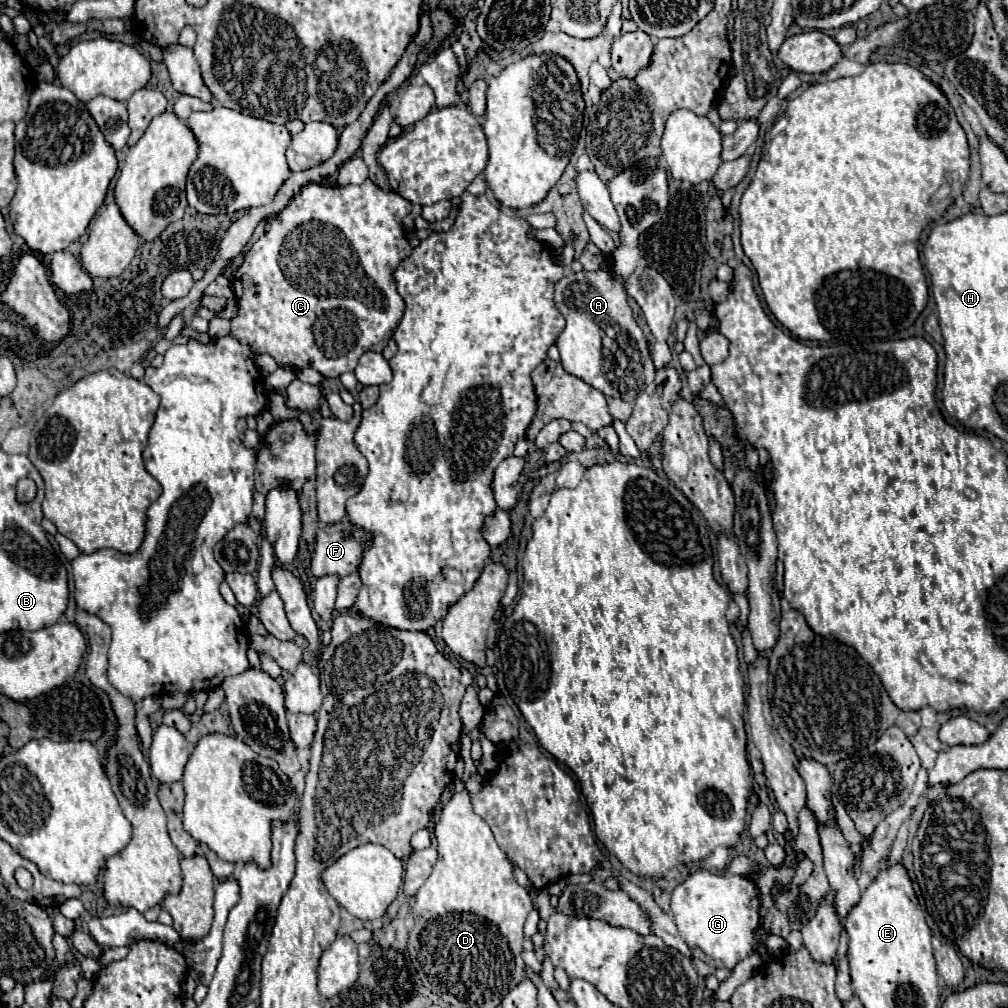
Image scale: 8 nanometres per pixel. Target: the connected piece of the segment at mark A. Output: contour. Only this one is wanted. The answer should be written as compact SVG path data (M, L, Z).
M595 270L595 272L577 272L567 274L555 284L555 306L561 310L561 314L567 320L565 330L557 338L557 348L561 354L563 368L587 382L589 386L601 390L605 396L611 398L623 398L625 402L631 402L647 388L647 384L655 378L655 366L649 356L647 340L633 320L633 314L627 306L627 296L623 290L623 284L607 270Z

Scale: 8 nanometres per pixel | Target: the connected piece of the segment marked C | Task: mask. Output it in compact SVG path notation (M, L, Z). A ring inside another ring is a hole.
M365 180L363 184L357 184L357 186L333 186L333 188L331 186L325 188L319 184L303 186L301 192L297 196L293 196L293 200L275 218L269 220L269 226L267 226L269 230L249 248L241 268L233 276L233 290L235 290L239 312L231 320L231 332L243 344L251 344L251 348L257 354L273 356L273 360L279 366L289 366L293 370L309 366L309 368L315 368L325 378L339 378L339 374L343 374L343 372L353 372L357 366L357 360L363 352L369 352L369 350L383 352L383 348L391 340L391 336L393 336L393 332L403 316L403 310L405 310L405 302L397 292L397 282L395 282L393 274L395 274L395 268L401 264L401 260L411 254L411 246L407 242L405 228L401 224L403 216L407 216L409 210L411 210L409 200L405 200L397 192L381 190L371 180Z

